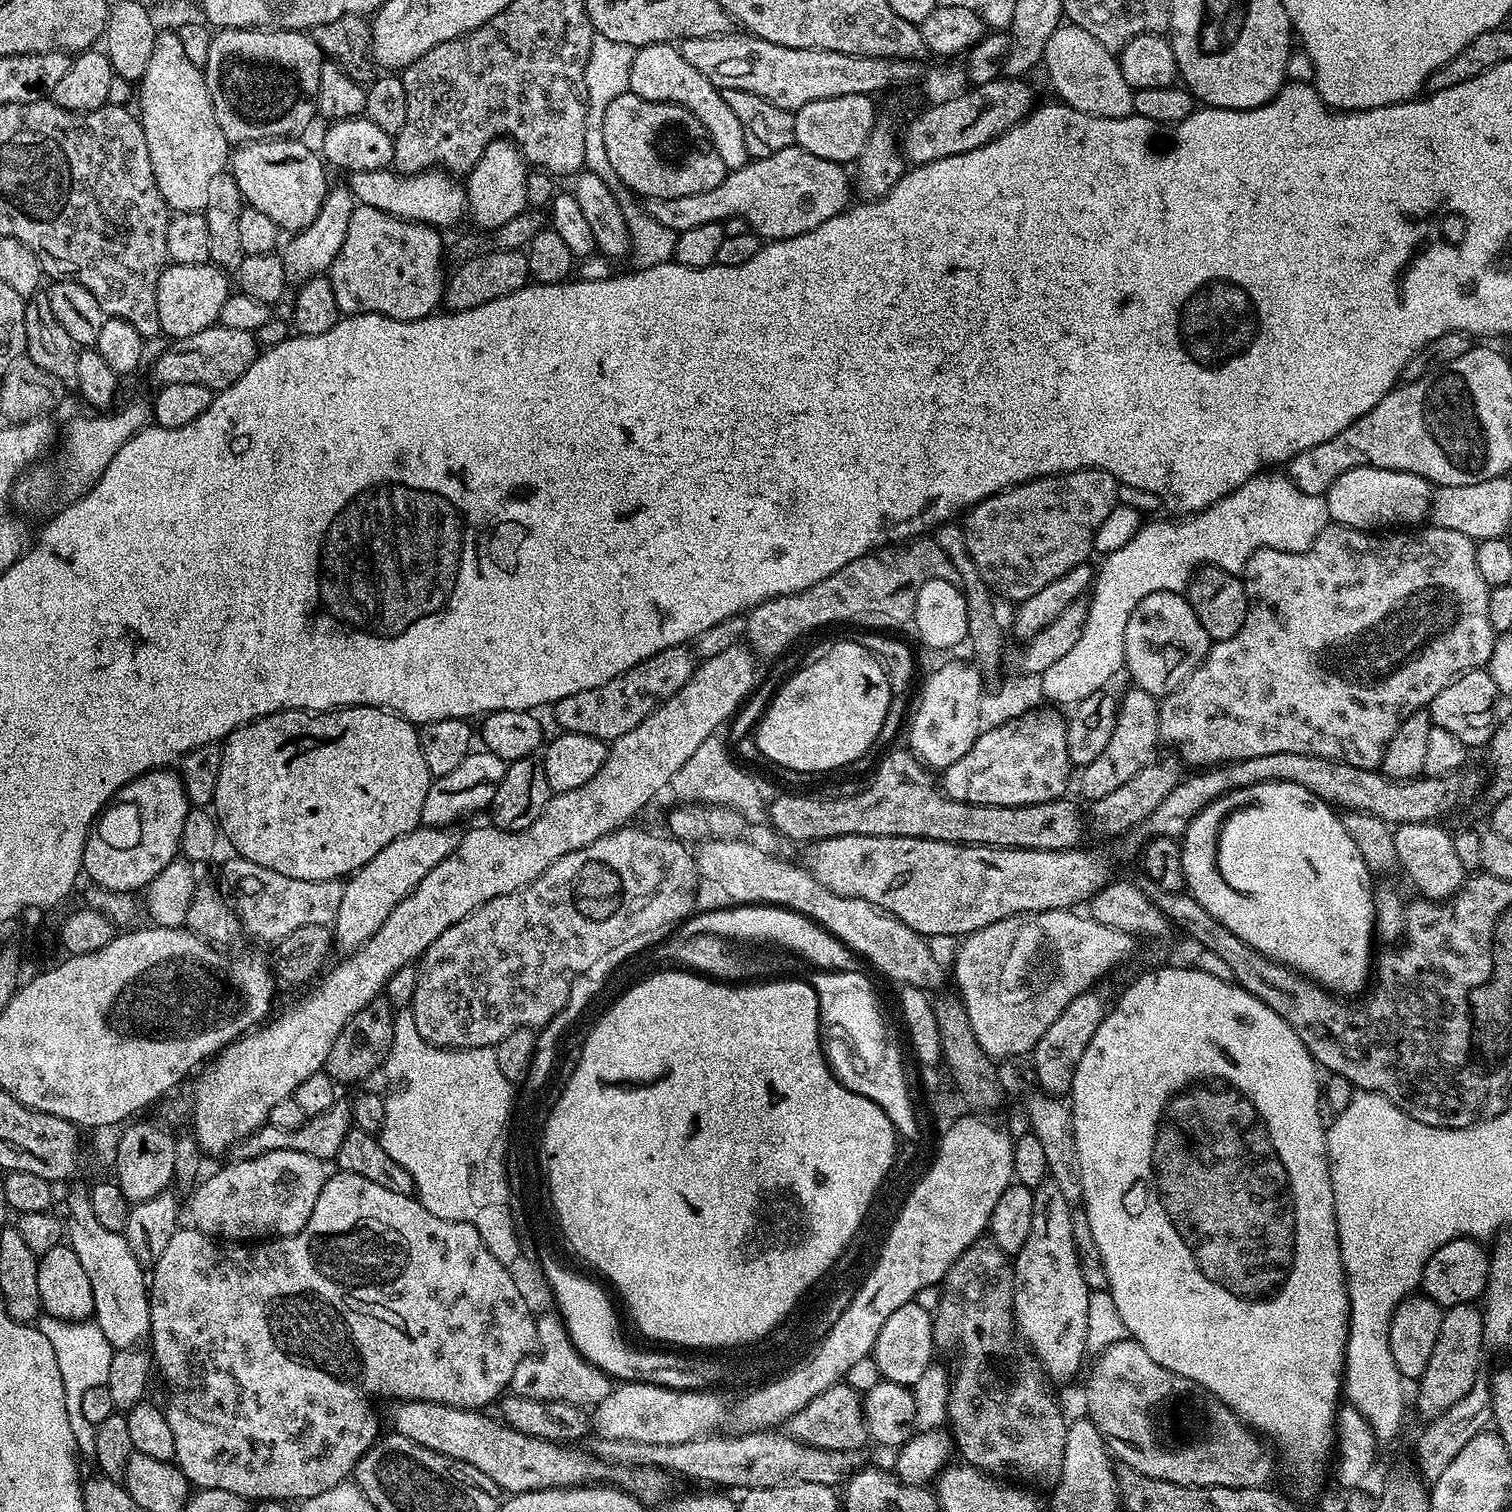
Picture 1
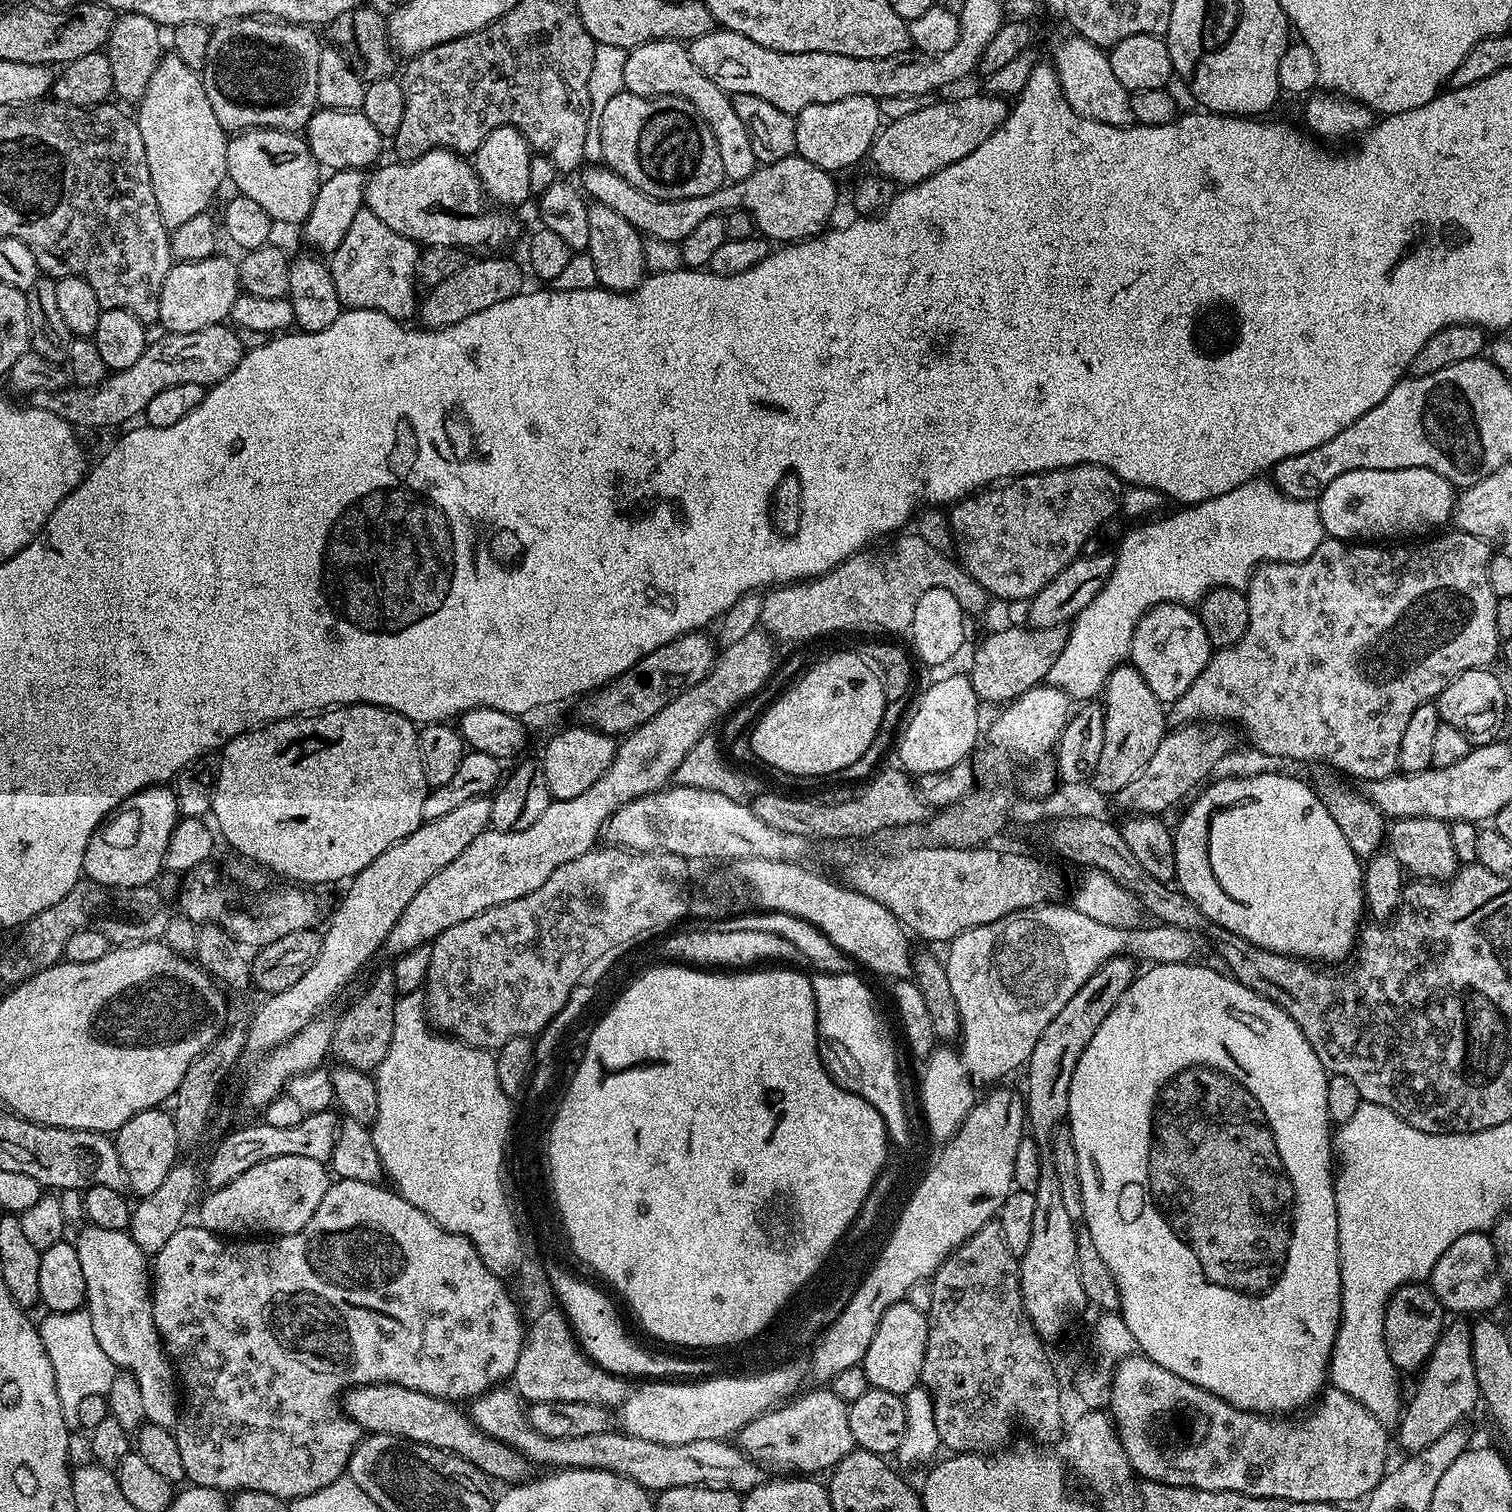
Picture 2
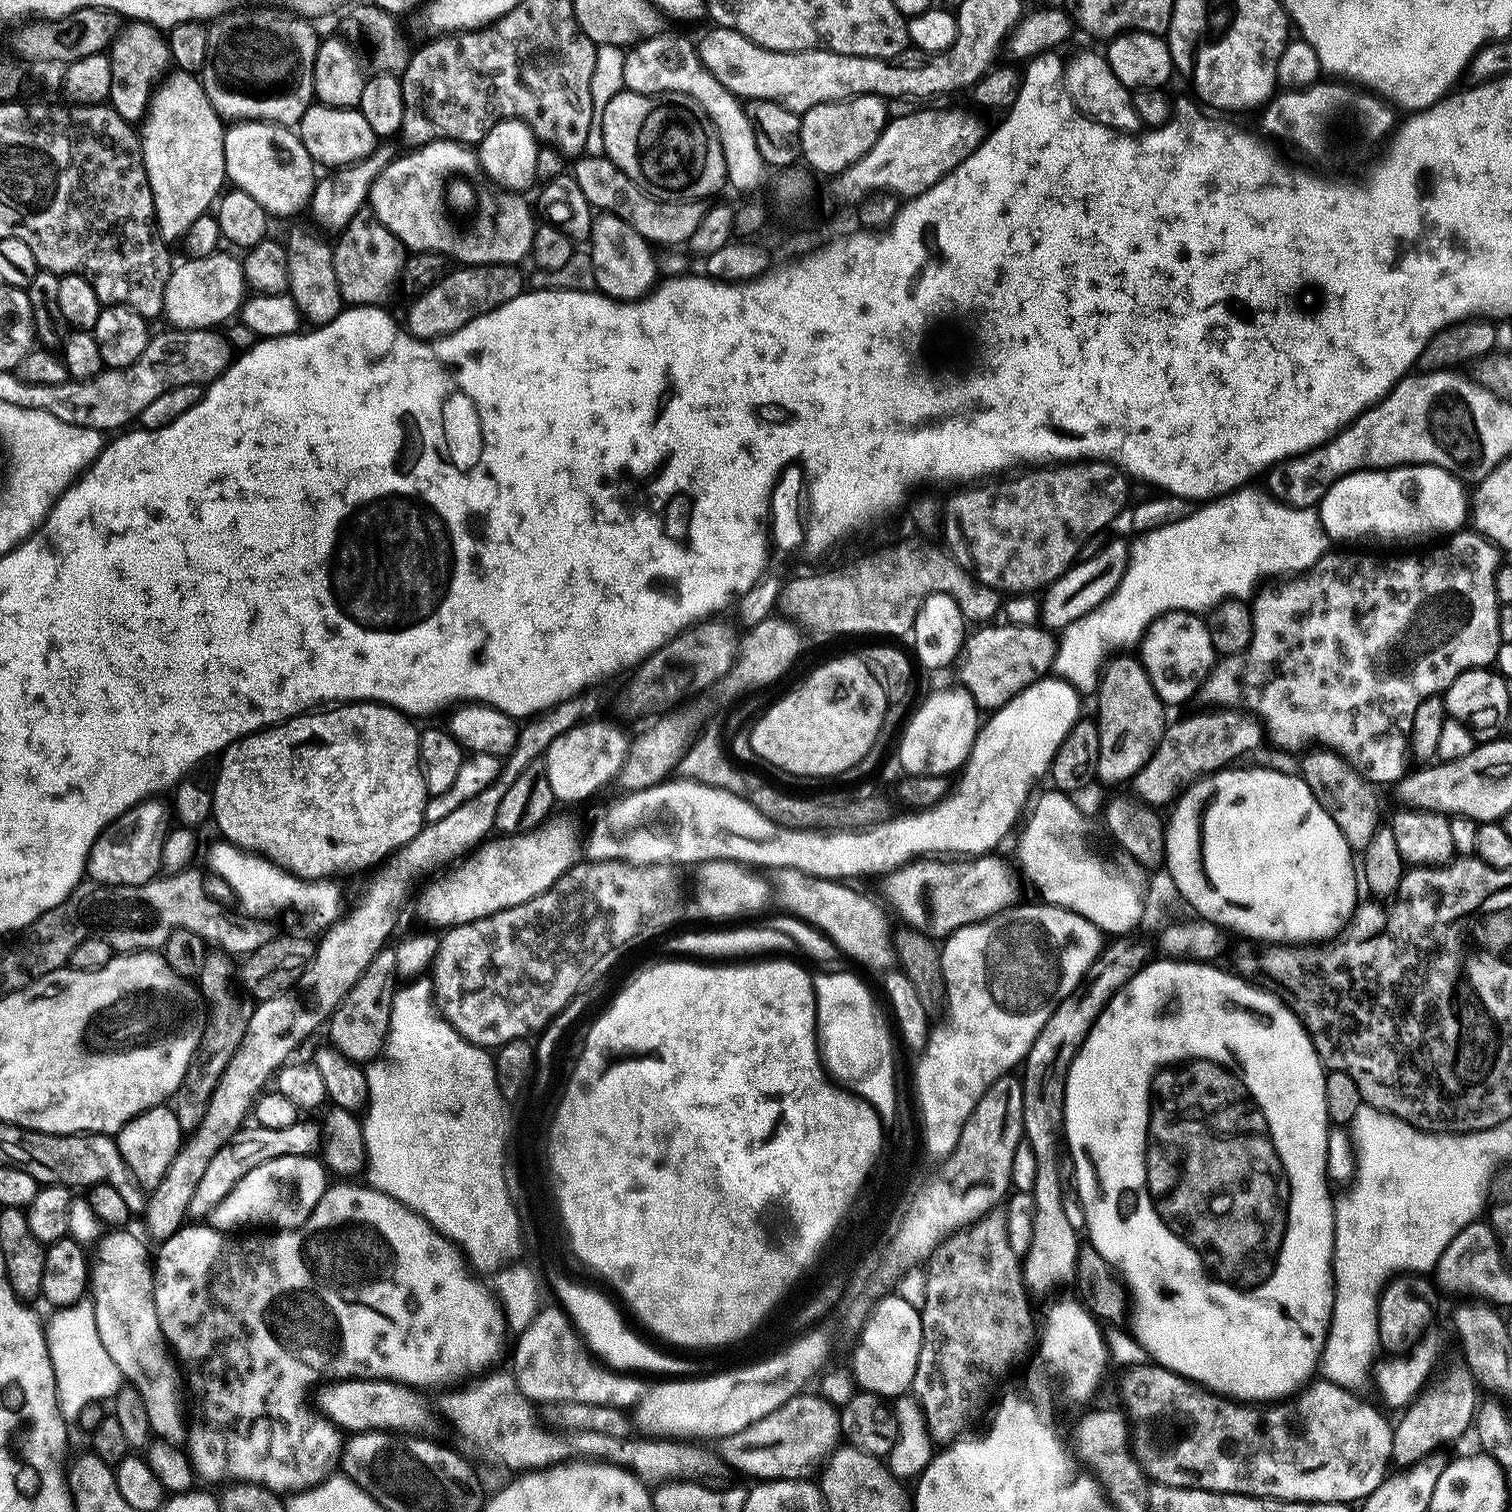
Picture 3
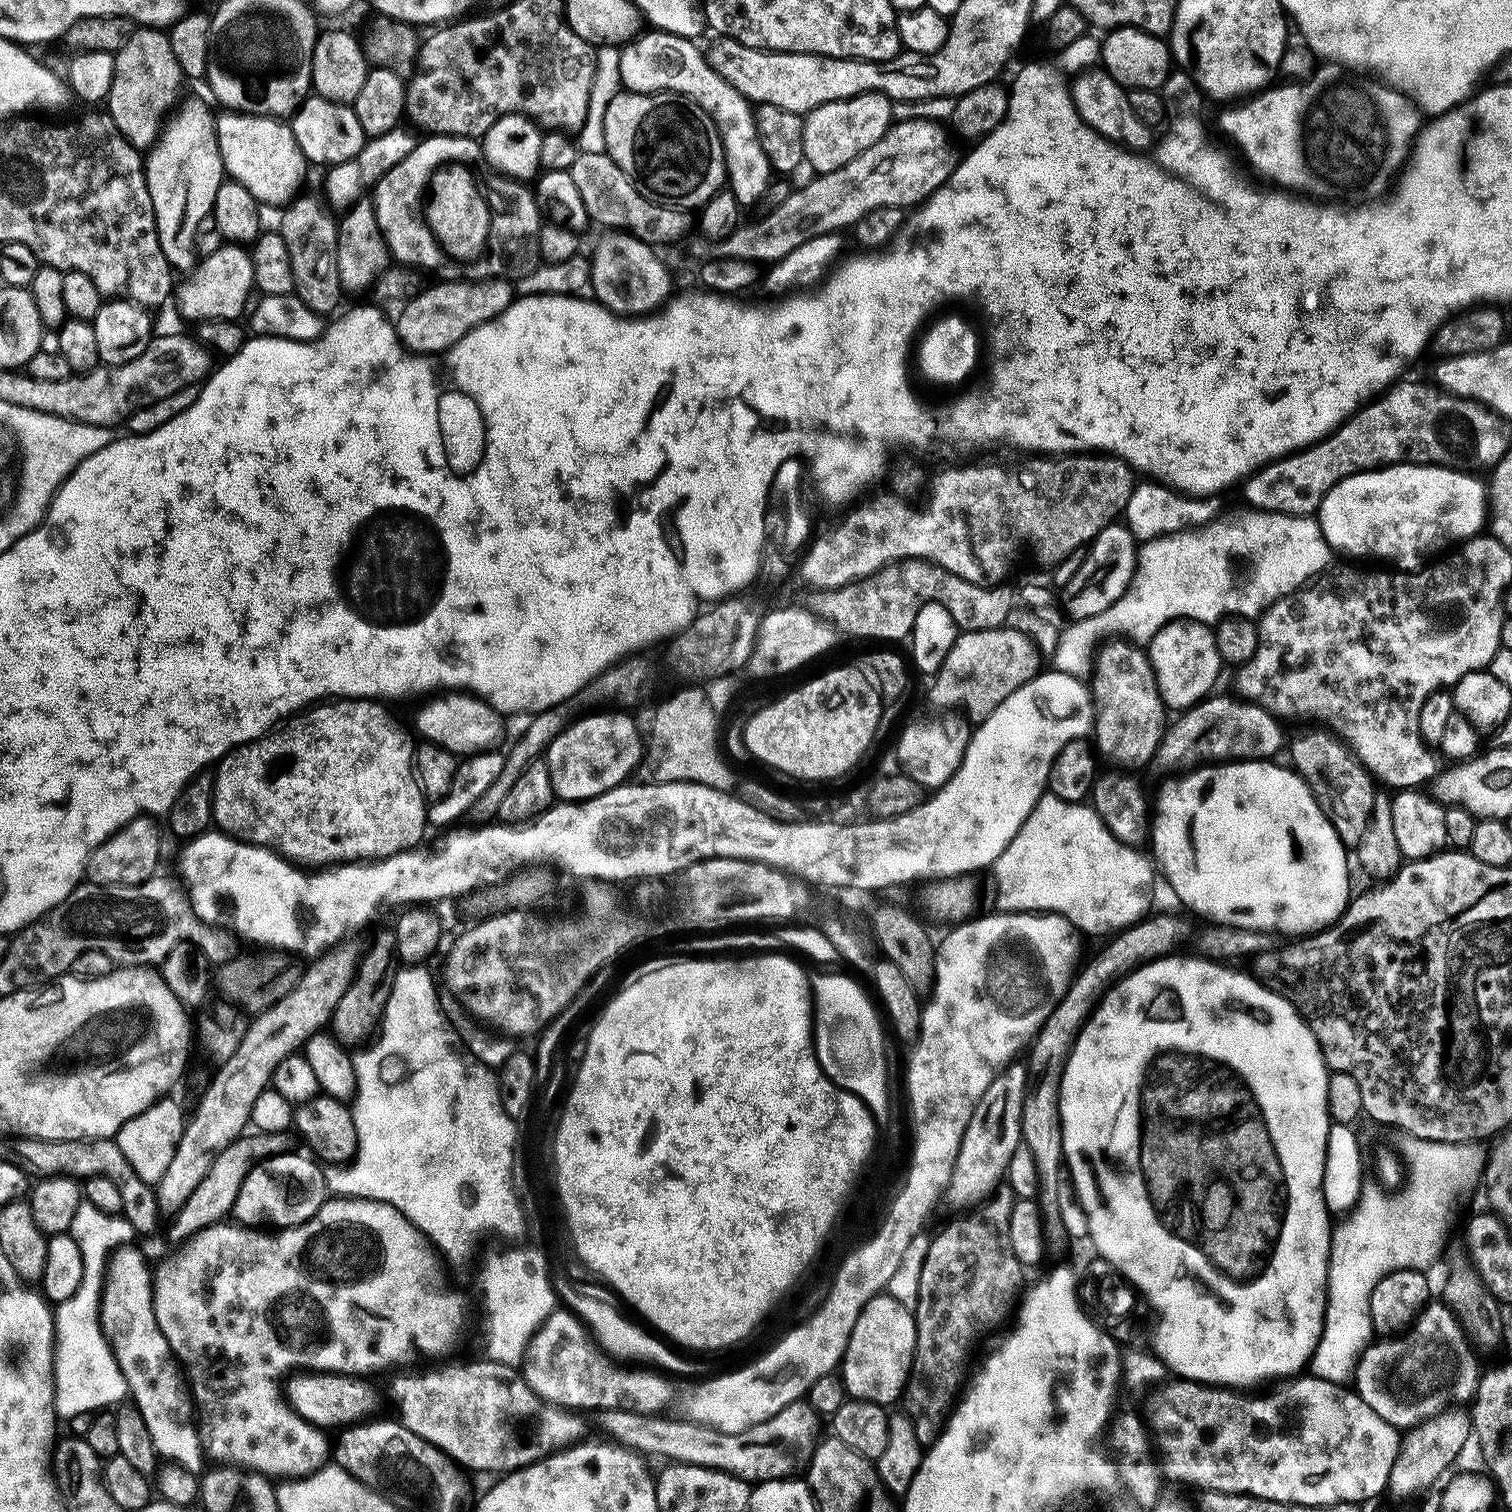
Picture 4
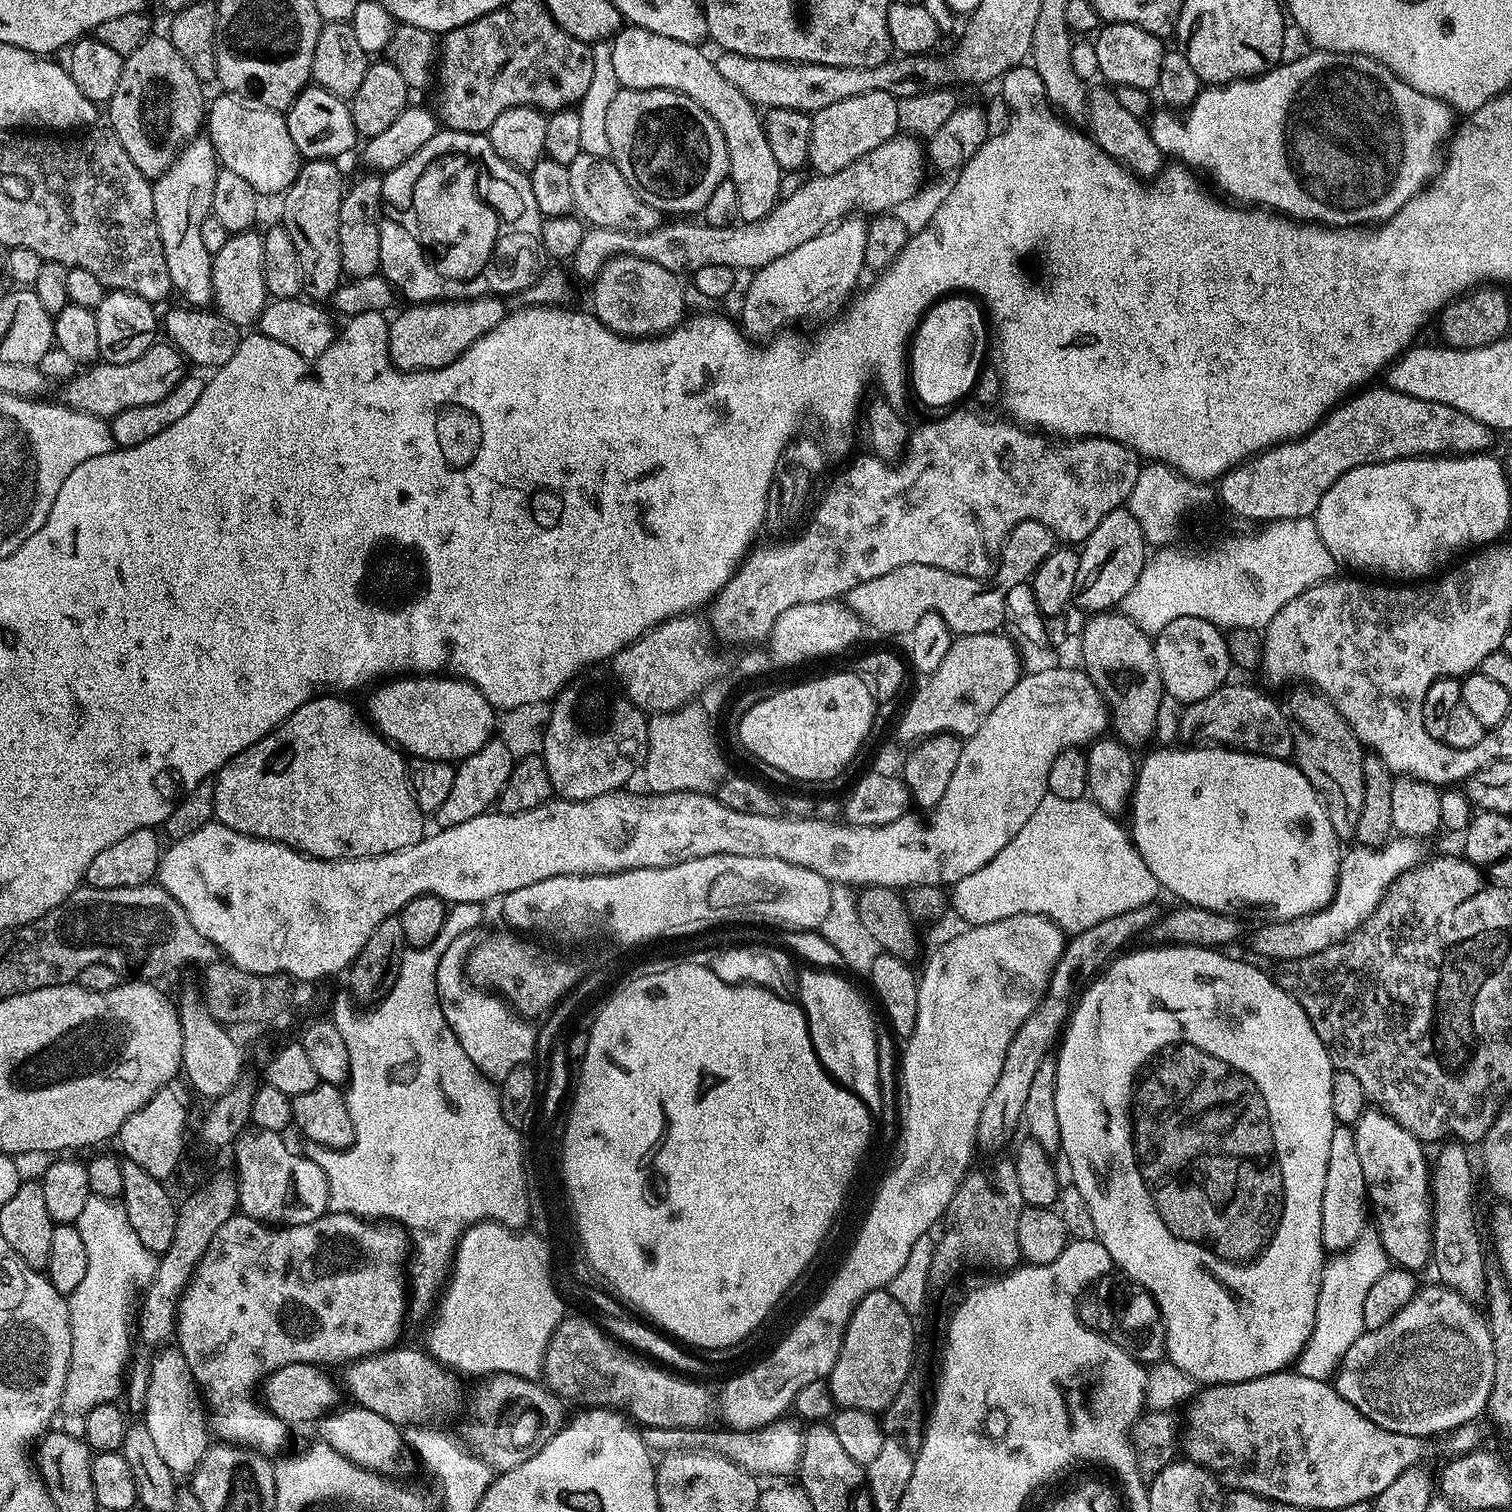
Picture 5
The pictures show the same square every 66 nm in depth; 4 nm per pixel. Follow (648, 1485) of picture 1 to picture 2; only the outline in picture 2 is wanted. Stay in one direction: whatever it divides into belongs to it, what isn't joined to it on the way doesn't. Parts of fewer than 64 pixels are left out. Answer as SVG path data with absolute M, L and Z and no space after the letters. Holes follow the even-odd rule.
M362 1384L359 1388L353 1388L343 1393L342 1411L349 1420L353 1420L356 1425L368 1434L383 1434L386 1436L401 1436L403 1440L413 1440L419 1444L425 1444L431 1448L440 1448L444 1452L453 1452L456 1456L461 1456L464 1460L470 1461L474 1467L480 1469L485 1476L500 1480L512 1480L508 1482L520 1482L529 1475L529 1461L521 1456L508 1445L493 1440L486 1433L481 1432L462 1411L459 1412L455 1403L442 1400L438 1396L431 1396L418 1390L410 1390L406 1386L397 1384Z

